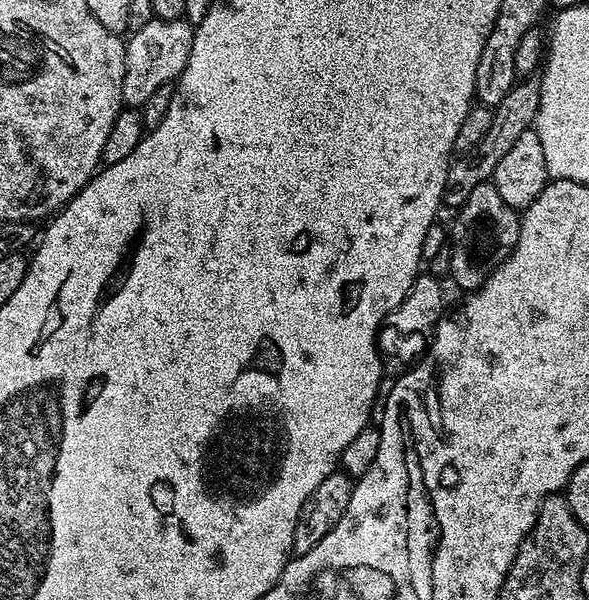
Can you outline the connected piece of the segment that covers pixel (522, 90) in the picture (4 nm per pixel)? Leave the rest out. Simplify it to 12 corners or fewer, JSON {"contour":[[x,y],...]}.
{"contour":[[539,79],[516,82],[485,141],[452,158],[442,206],[463,207],[539,112]]}

